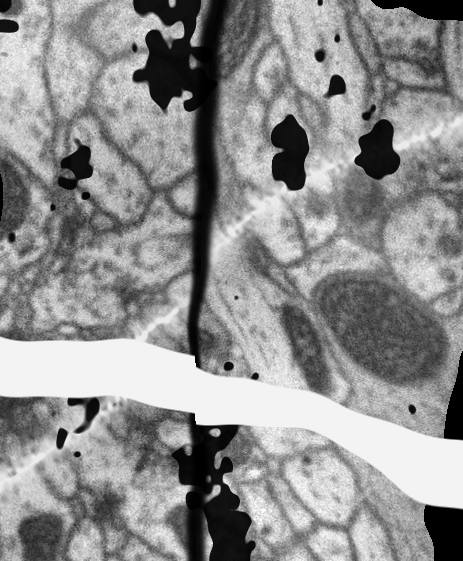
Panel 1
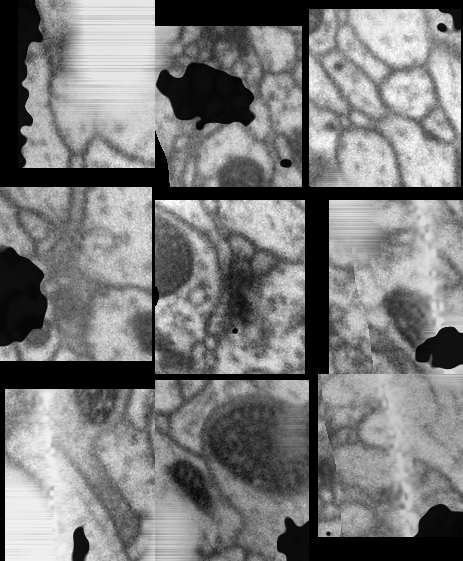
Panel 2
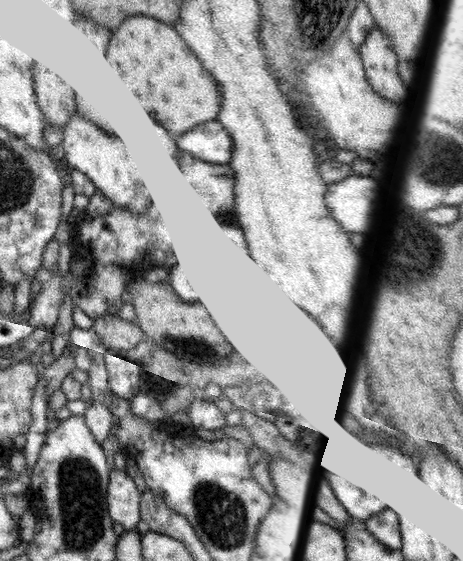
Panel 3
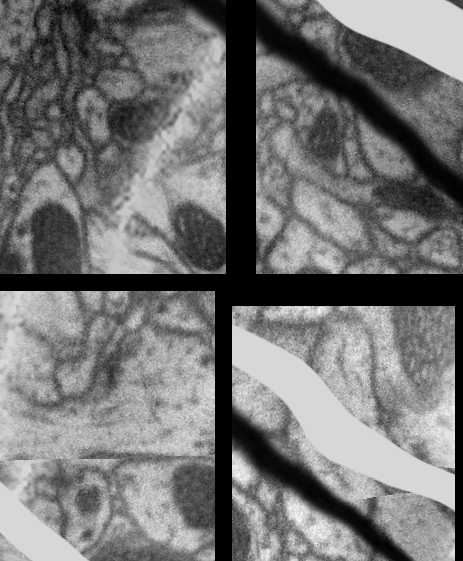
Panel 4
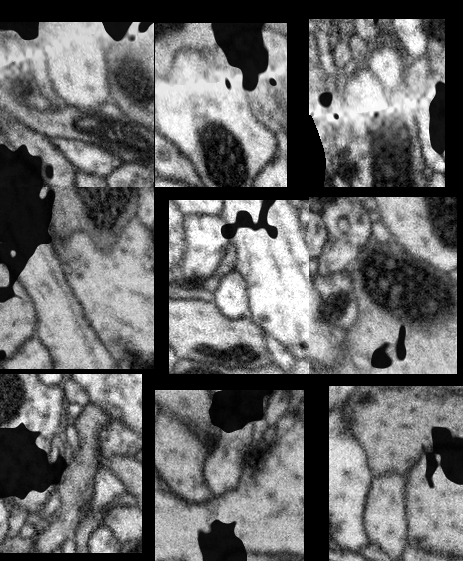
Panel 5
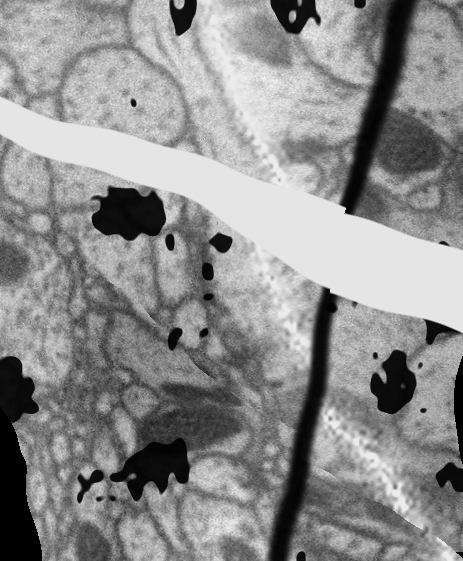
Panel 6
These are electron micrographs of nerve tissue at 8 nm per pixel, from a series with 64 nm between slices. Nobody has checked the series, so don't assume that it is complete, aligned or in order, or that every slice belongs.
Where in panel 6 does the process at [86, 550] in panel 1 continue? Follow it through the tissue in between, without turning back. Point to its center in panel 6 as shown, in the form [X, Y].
[141, 543]

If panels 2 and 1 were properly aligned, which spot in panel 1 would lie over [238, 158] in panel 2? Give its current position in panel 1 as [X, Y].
[41, 508]

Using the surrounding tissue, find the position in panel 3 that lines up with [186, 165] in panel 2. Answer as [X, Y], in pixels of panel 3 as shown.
[24, 456]

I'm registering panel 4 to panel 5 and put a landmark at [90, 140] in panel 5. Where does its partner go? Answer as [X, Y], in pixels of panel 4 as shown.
[395, 207]

